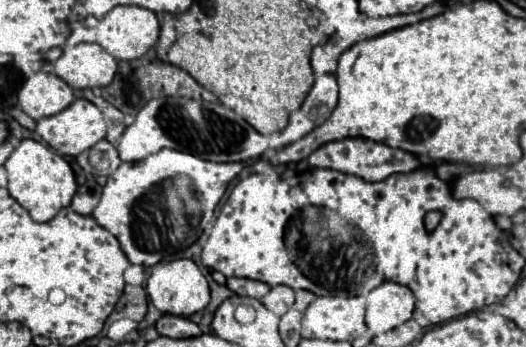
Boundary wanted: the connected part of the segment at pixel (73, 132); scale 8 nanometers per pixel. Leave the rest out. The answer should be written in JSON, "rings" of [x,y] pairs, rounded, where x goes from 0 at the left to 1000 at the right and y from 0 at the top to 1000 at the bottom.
{"rings":[[[144,285],[137,291],[137,303],[99,337],[84,337],[68,354],[68,383],[80,395],[80,406],[87,418],[95,418],[106,441],[122,447],[122,452],[144,452],[152,447],[160,429],[171,429],[175,418],[183,418],[190,401],[202,395],[202,360],[194,343],[194,326],[183,303],[175,303],[163,285]]]}

